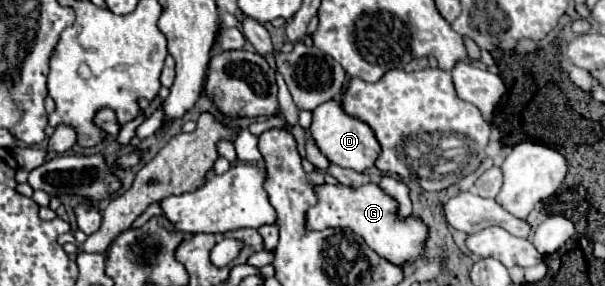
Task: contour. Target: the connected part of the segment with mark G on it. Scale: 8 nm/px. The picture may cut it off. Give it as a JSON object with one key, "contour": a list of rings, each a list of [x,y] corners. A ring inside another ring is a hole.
{"contour":[[[377,183],[363,185],[359,189],[351,189],[345,185],[321,185],[317,187],[319,203],[307,211],[307,227],[309,229],[327,229],[327,227],[351,227],[355,233],[363,235],[367,245],[375,249],[381,257],[389,259],[395,265],[403,265],[405,261],[417,261],[421,257],[421,247],[427,237],[427,227],[421,219],[401,221],[395,217],[397,203],[387,197]]]}

